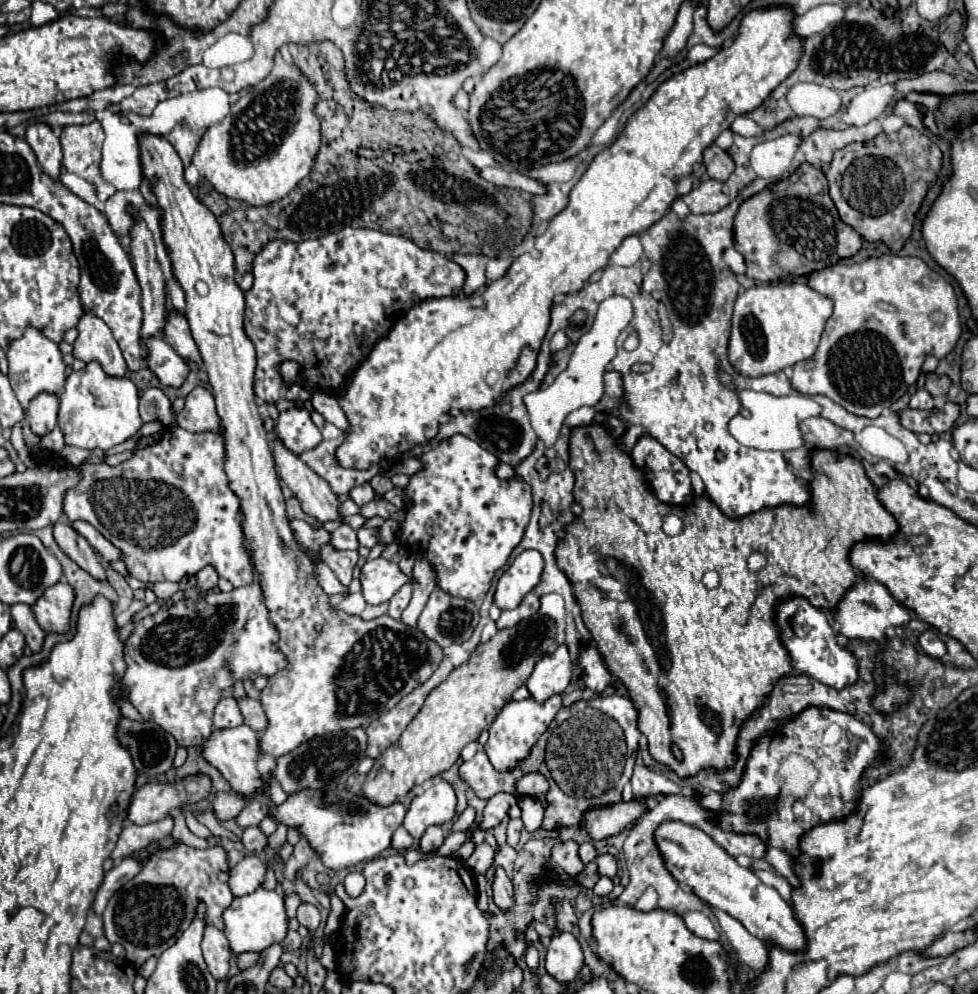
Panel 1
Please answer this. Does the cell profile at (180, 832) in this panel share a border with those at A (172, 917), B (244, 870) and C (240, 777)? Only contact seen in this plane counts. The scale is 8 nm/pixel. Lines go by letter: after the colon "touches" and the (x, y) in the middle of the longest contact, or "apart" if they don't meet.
A: touches (193, 847)
B: apart
C: apart

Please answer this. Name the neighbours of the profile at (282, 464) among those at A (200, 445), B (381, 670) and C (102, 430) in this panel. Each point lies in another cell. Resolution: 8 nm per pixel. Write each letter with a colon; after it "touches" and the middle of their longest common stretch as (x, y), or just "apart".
A: apart
B: touches (275, 467)
C: apart

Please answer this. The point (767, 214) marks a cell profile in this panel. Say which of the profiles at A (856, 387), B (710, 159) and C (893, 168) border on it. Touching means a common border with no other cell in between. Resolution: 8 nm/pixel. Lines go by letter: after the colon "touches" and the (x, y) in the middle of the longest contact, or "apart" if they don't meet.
A: touches (821, 269)
B: apart
C: touches (837, 208)

